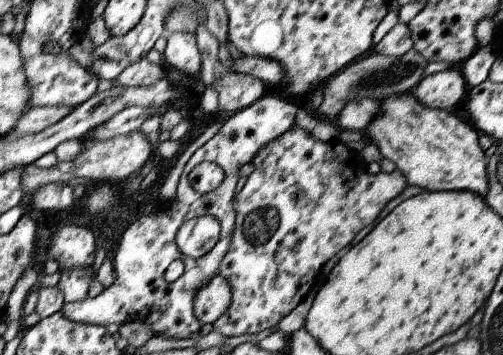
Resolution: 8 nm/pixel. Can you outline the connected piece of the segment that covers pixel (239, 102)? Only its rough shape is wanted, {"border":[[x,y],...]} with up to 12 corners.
{"border":[[200,24],[200,78],[218,92],[218,109],[238,112],[265,93],[260,78],[226,70],[218,39]]}

